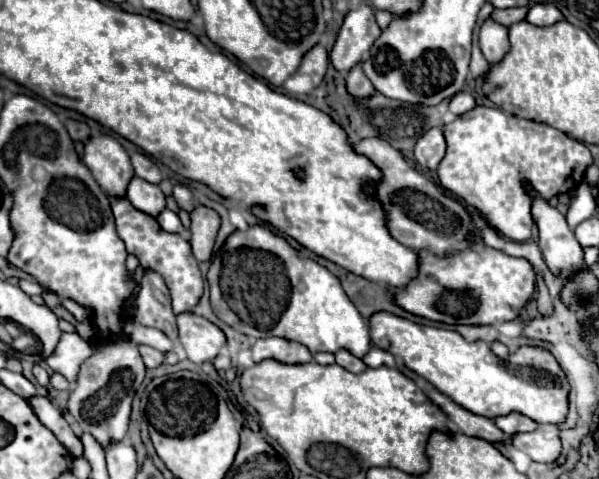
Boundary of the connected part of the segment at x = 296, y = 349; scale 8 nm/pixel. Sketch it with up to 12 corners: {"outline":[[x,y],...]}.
{"outline":[[264,338],[252,346],[254,362],[312,362],[306,346],[286,338]]}

